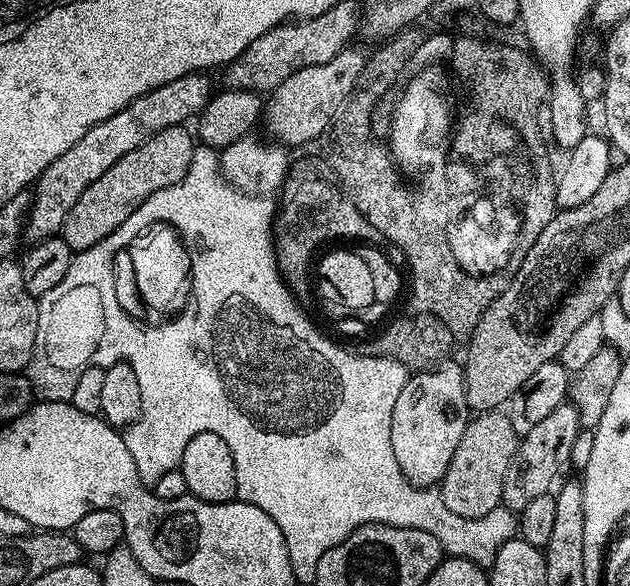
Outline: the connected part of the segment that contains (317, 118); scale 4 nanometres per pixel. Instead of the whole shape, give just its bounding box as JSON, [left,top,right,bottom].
[263,46,366,146]

